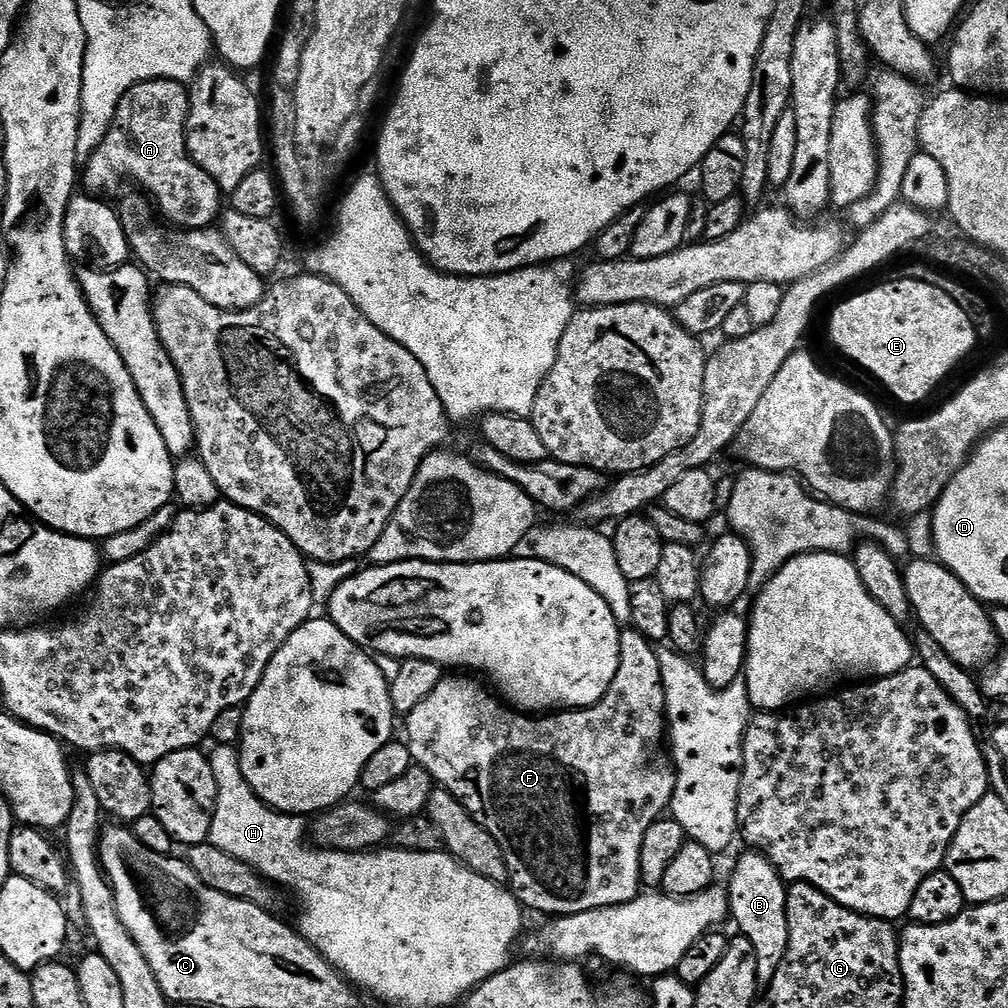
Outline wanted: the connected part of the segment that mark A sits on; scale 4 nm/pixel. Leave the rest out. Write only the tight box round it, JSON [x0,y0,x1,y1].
[82,80,222,230]

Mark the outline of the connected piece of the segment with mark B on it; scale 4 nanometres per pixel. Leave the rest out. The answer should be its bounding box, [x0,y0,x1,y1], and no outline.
[726,851,788,986]

